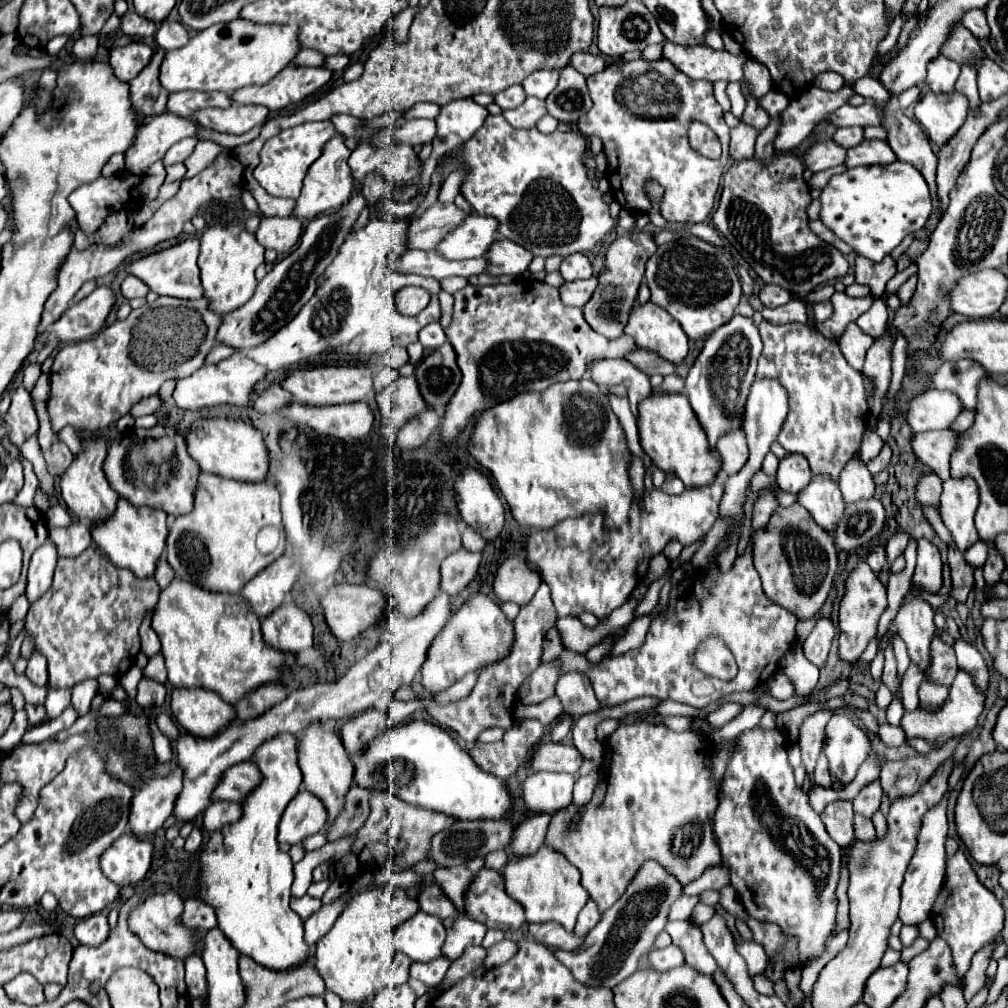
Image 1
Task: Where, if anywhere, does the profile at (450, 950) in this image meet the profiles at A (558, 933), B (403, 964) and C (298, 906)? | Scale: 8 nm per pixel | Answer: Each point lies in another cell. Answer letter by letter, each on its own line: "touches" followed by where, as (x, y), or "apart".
A: apart
B: apart
C: apart

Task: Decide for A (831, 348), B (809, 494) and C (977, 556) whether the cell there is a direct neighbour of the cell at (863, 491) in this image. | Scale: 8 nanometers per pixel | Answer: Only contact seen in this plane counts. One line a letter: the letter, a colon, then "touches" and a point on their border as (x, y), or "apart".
A: touches (843, 466)
B: touches (841, 493)
C: apart

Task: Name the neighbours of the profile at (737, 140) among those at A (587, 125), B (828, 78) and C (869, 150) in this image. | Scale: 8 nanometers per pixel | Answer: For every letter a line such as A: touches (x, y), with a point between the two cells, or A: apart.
A: touches (729, 143)
B: apart
C: apart

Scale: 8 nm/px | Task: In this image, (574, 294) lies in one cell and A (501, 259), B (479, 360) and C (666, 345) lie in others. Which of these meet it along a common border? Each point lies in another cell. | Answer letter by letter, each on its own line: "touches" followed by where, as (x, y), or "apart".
A: apart
B: touches (564, 303)
C: apart

